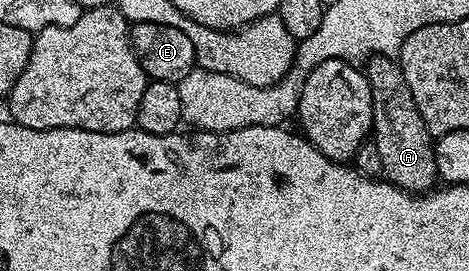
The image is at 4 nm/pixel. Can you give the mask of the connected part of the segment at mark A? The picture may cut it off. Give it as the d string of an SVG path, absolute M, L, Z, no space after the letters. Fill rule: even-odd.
M372 56L365 61L364 71L372 90L372 143L380 150L382 176L405 192L431 191L434 180L439 179L434 161L435 141L424 126L424 118L420 118L420 110L416 110L412 90L408 90L408 82L404 82L404 70L393 56Z

